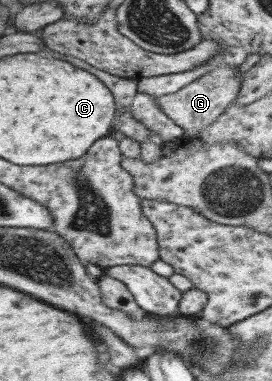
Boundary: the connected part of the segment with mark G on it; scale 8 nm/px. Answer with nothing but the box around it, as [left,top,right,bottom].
[154,64,242,138]

